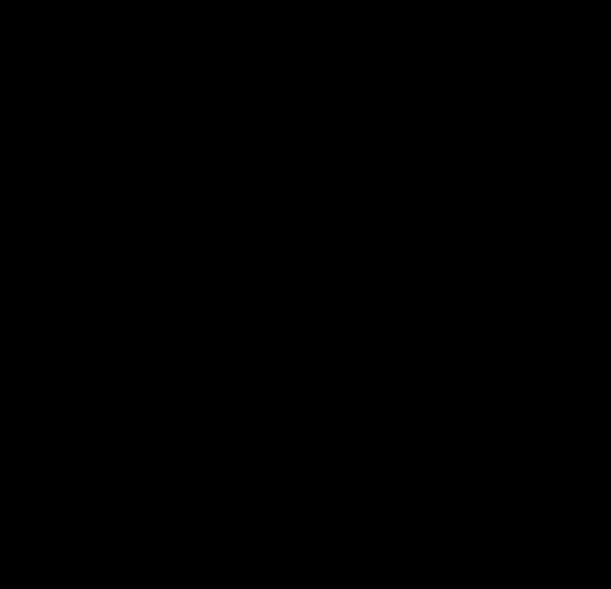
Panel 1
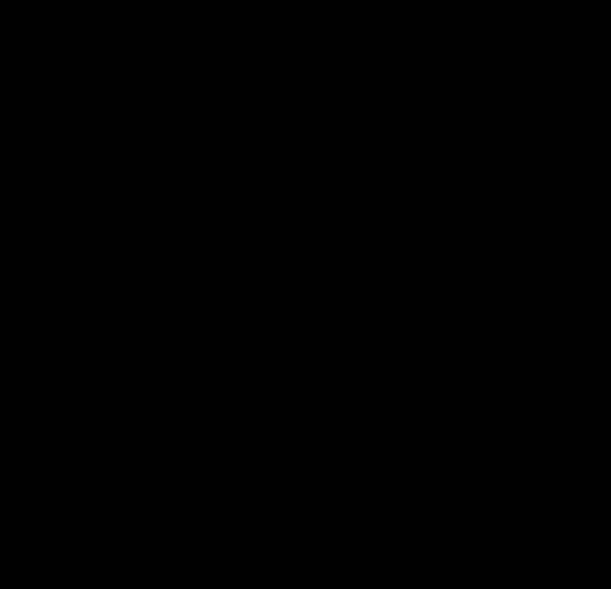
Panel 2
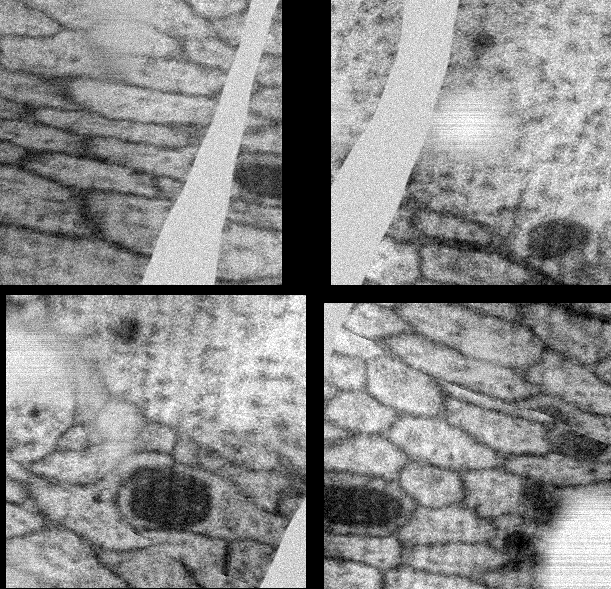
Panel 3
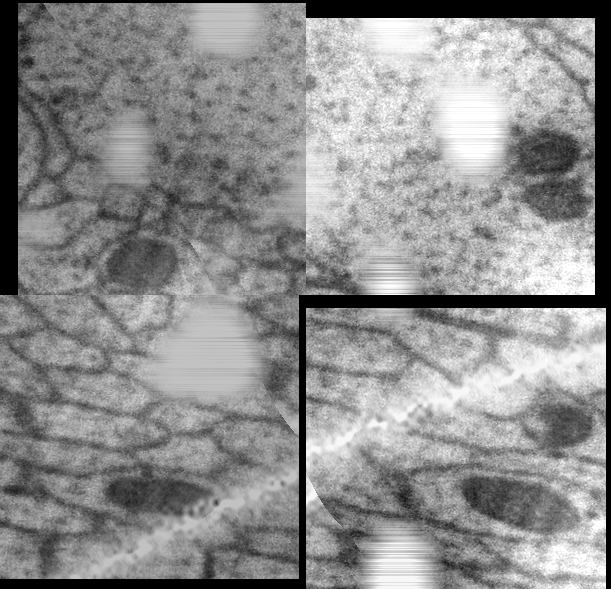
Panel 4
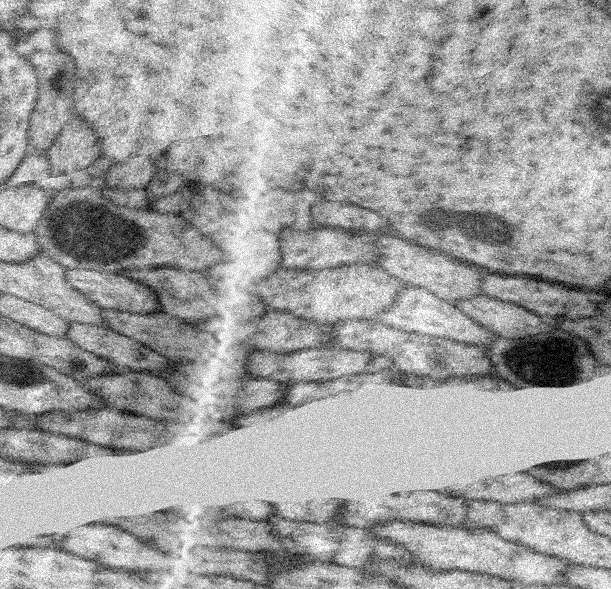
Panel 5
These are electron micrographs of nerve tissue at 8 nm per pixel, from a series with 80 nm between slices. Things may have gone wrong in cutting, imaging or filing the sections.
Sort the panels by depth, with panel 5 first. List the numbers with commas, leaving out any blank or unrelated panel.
5, 3, 4

